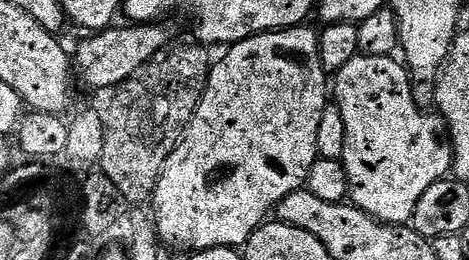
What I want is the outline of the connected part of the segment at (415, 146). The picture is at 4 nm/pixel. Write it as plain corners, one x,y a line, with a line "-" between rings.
359,53
347,65
335,72
337,79
337,107
343,128
343,150
339,158
349,178
352,206
366,211
380,223
405,225
415,213
415,205
431,185
446,178
453,169
453,140
449,138
449,124
437,113
422,113
415,105
409,72
404,62
390,56

